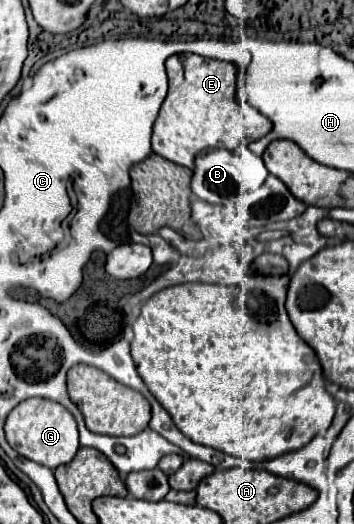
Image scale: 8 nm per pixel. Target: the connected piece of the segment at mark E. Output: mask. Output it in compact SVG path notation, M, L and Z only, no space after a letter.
M176 54L166 60L168 74L168 96L158 112L158 118L152 128L152 150L162 158L182 164L186 168L194 168L194 158L204 148L226 148L236 150L240 144L250 144L262 136L266 136L272 128L272 122L262 116L258 110L240 106L236 100L236 66L222 60L212 60L196 54Z

